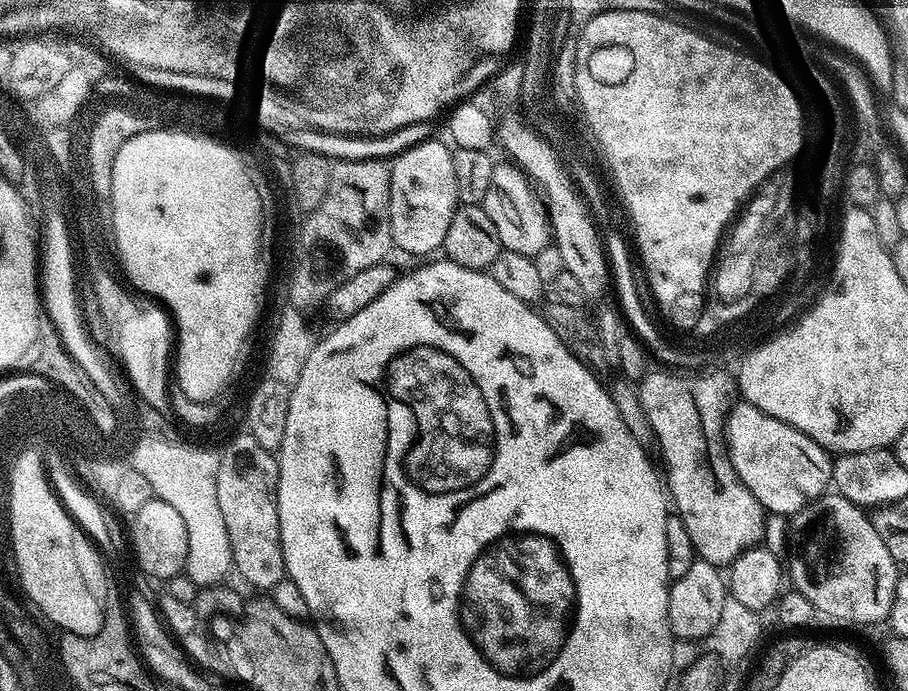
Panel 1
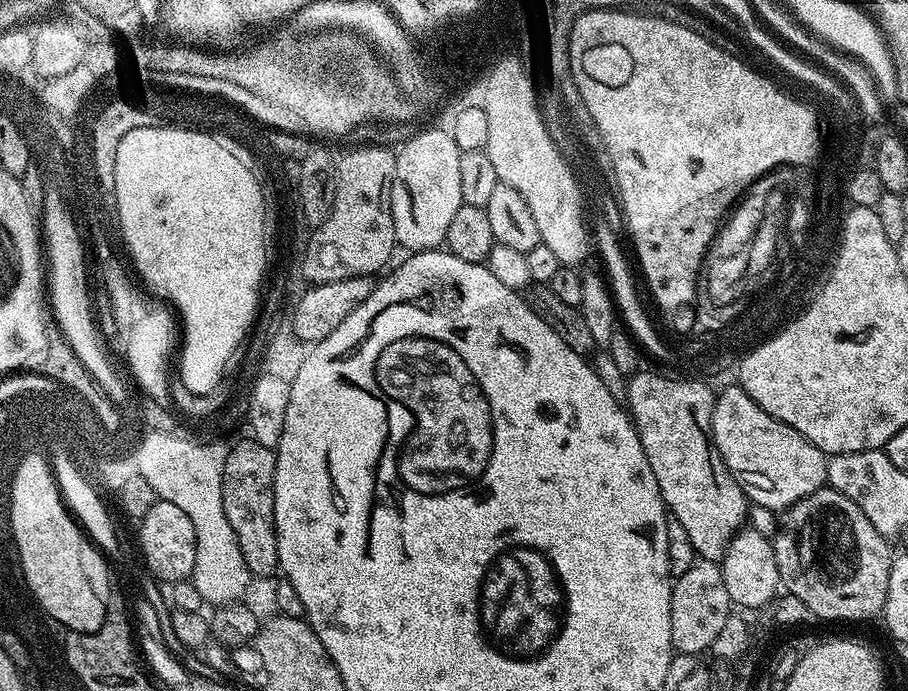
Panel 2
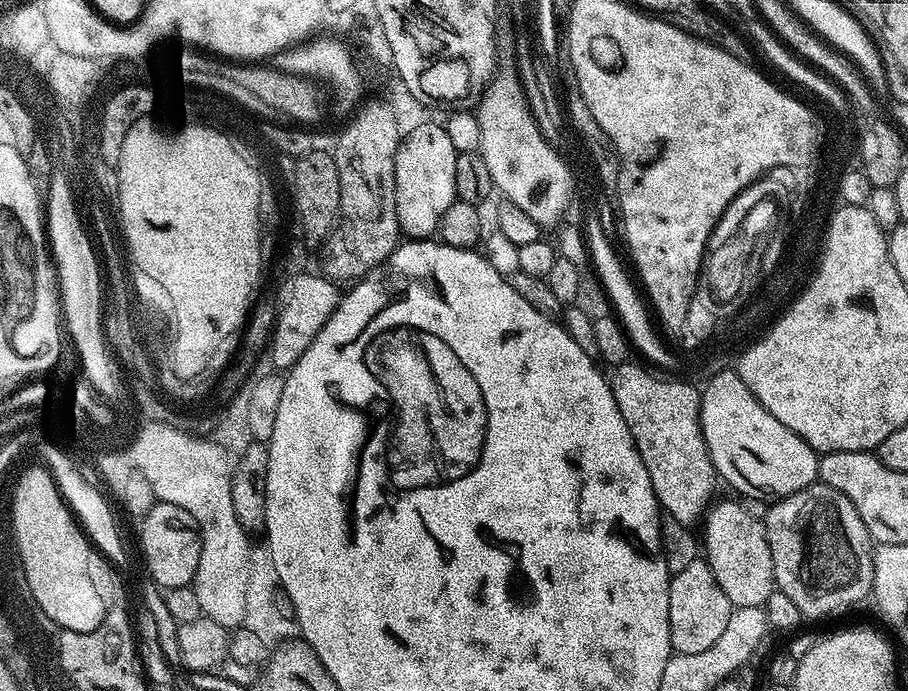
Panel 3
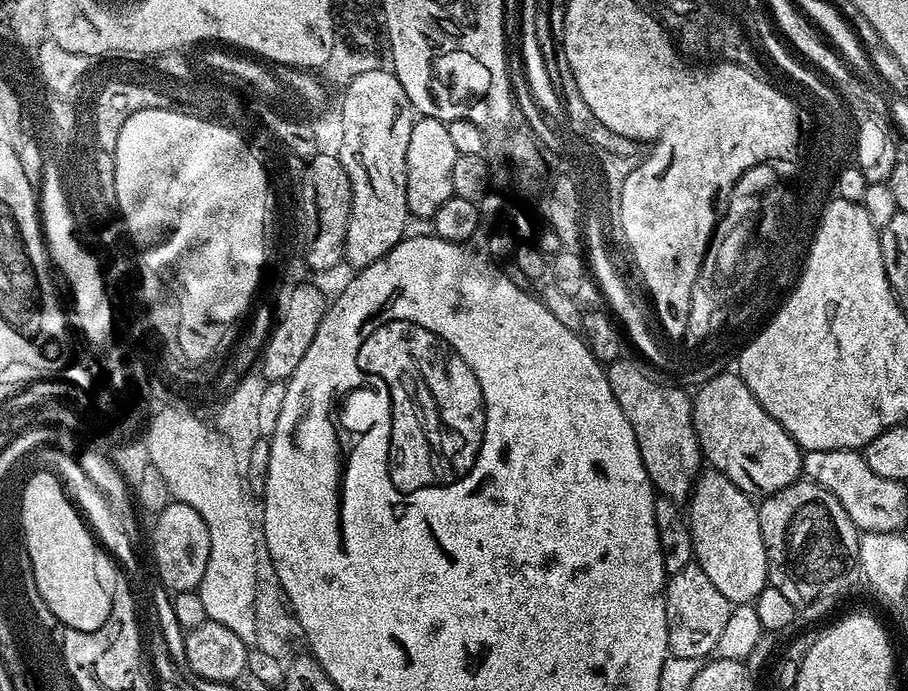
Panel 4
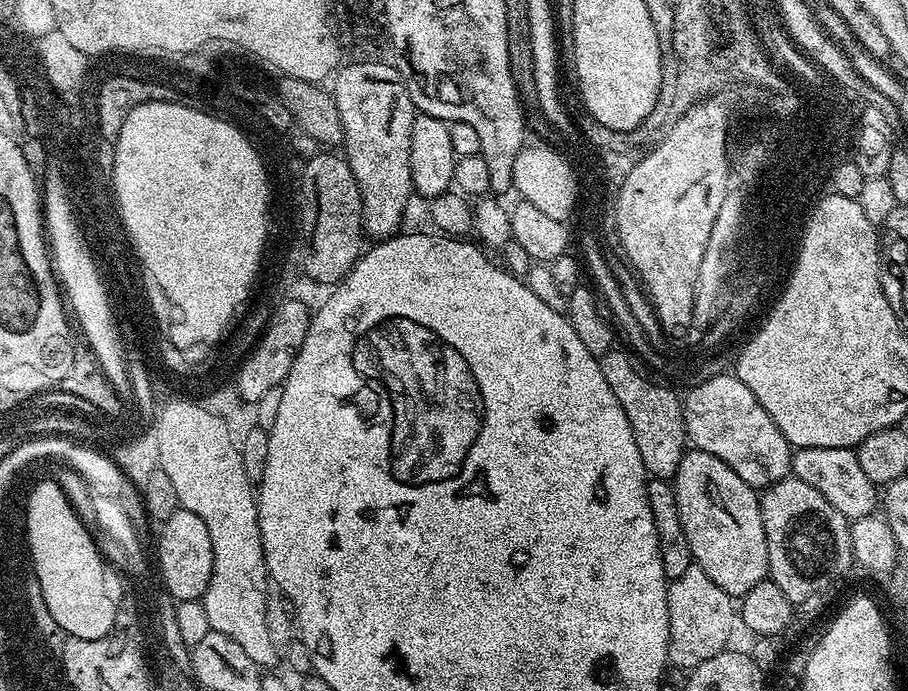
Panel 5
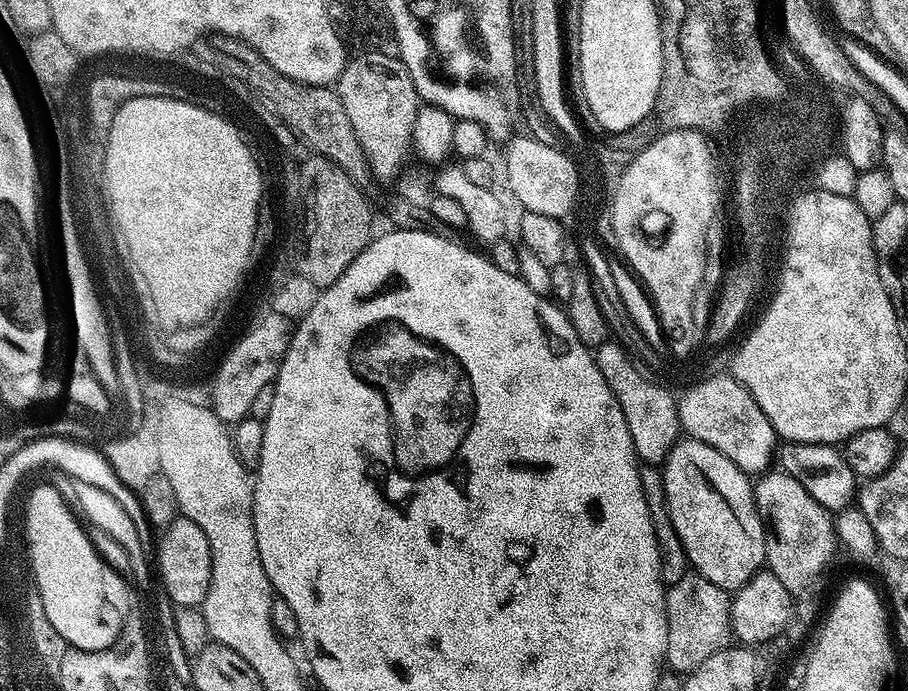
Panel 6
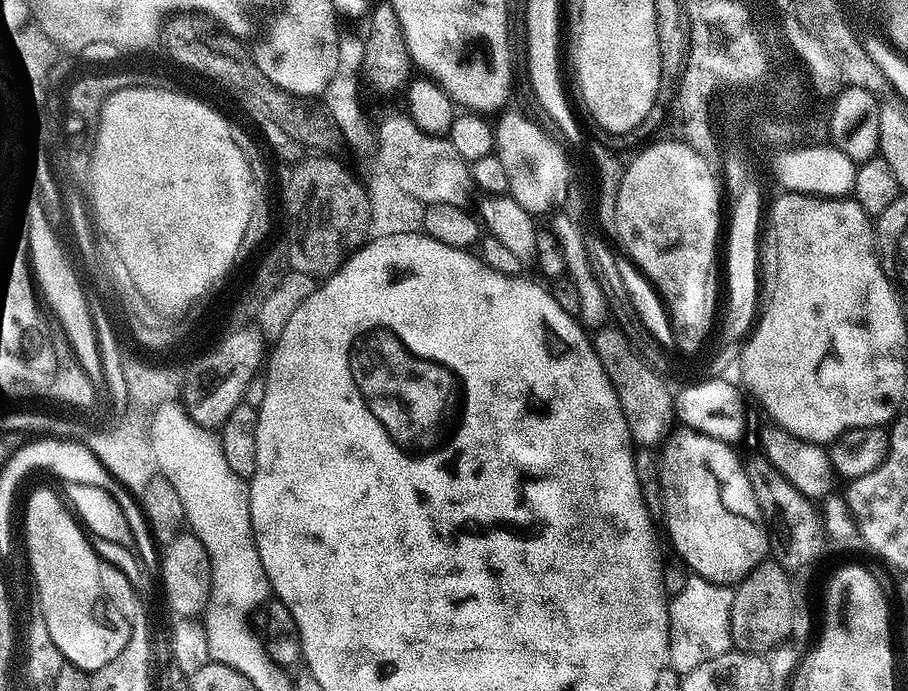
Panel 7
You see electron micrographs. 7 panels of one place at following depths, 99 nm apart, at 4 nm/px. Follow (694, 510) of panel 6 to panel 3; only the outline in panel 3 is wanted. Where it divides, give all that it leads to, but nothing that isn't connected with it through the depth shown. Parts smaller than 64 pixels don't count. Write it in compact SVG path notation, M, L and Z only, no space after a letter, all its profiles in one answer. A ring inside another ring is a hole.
M735 499L718 504L707 513L703 521L703 555L710 570L714 570L714 578L718 578L718 586L722 586L722 594L730 598L733 606L763 608L776 588L774 566L770 558L770 546L766 542L764 525L761 521L750 518Z

